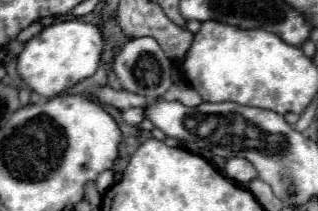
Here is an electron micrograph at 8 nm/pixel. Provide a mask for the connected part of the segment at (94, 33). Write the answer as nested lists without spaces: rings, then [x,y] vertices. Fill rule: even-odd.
[[[79,20],[55,22],[25,44],[25,50],[17,58],[17,72],[33,92],[43,98],[53,98],[77,82],[93,76],[99,66],[101,52],[103,38],[97,26]]]

